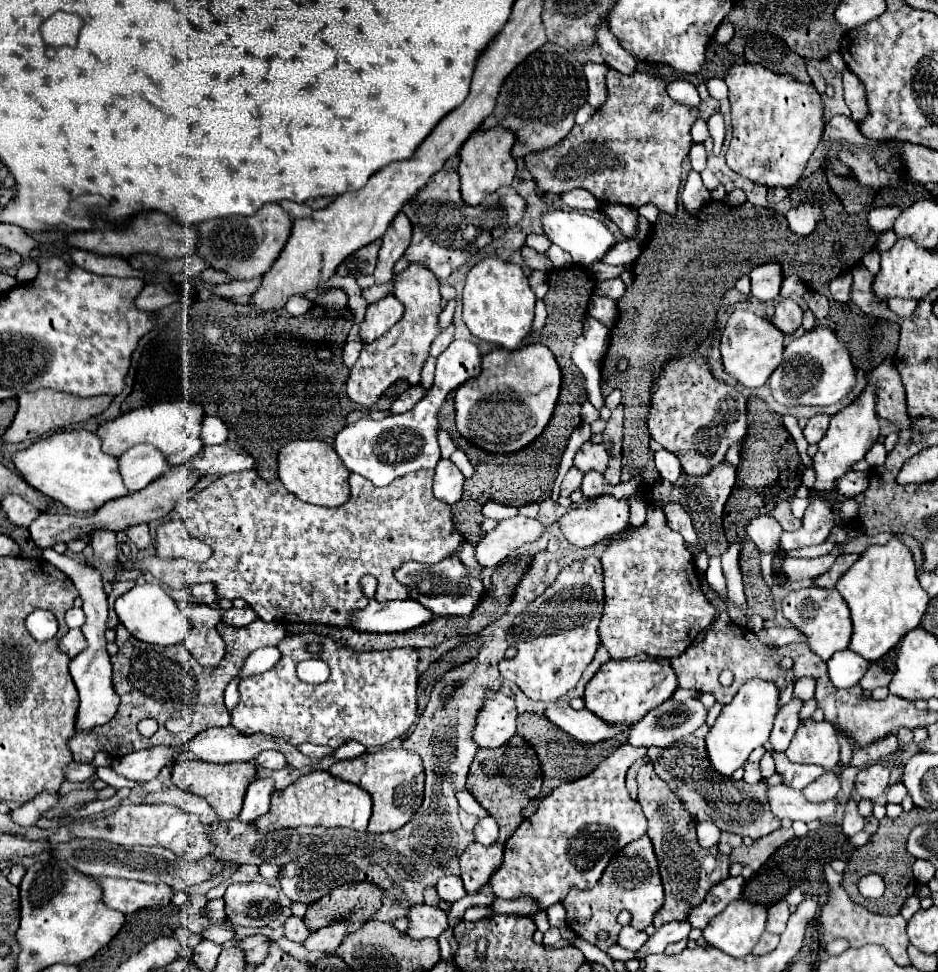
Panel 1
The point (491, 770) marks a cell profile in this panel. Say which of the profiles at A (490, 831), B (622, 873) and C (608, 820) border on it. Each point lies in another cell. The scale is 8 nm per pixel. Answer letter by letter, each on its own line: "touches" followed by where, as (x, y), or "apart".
A: touches (497, 825)
B: apart
C: touches (514, 831)

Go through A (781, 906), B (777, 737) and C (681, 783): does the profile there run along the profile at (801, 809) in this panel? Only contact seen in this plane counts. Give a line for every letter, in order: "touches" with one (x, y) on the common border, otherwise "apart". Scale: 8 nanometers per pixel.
A: apart
B: apart
C: touches (770, 807)

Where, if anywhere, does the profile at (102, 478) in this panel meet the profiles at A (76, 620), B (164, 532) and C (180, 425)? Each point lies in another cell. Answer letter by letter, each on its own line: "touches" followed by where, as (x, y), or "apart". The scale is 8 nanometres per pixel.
A: apart
B: apart
C: touches (101, 448)

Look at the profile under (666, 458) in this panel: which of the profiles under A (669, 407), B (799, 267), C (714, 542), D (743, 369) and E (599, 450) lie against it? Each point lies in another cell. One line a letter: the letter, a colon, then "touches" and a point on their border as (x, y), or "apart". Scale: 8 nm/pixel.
A: touches (676, 457)
B: touches (655, 466)
C: touches (670, 480)
D: apart
E: apart

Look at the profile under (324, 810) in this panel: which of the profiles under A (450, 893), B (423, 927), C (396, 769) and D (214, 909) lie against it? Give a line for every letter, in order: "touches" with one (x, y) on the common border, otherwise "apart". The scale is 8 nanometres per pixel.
A: apart
B: apart
C: touches (358, 786)
D: apart

